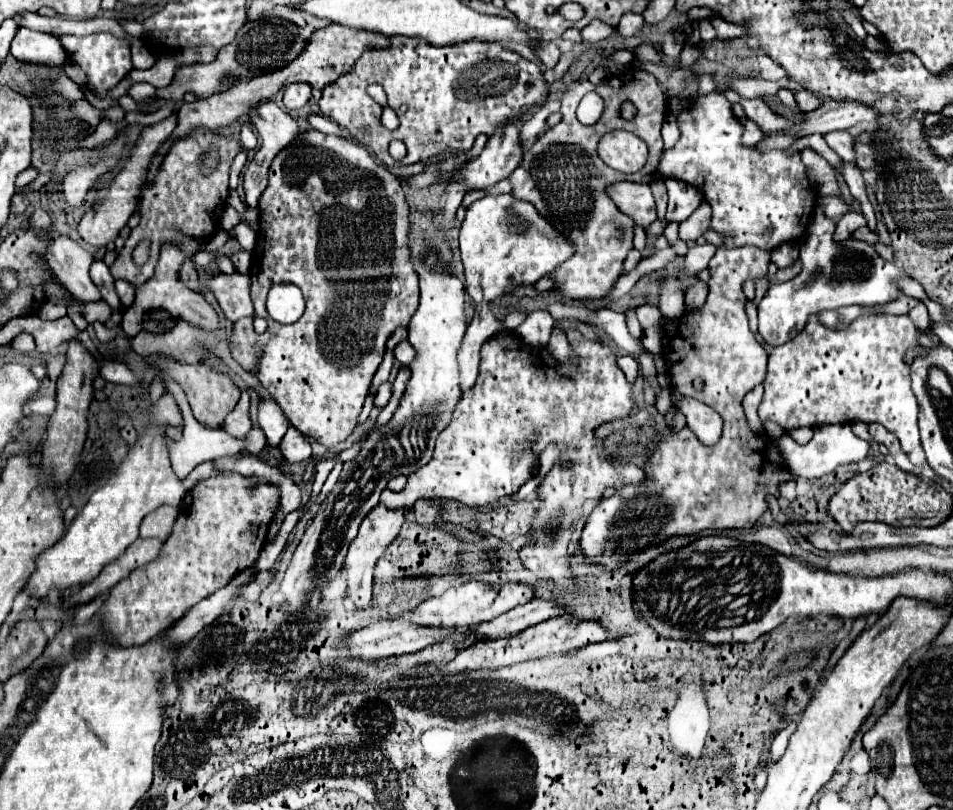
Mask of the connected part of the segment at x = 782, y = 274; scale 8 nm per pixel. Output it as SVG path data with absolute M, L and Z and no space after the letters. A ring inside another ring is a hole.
M797 260L791 267L778 269L776 279L779 282L788 281L800 273L801 267L801 261Z

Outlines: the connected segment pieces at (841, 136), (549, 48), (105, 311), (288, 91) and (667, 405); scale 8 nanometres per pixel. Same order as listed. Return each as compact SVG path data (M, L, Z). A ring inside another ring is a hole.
M831 131L825 135L827 145L847 163L855 163L855 147L849 131Z
M543 43L543 45L537 47L535 51L537 51L537 55L541 57L543 65L547 65L547 67L555 67L555 65L557 65L557 61L559 61L559 51L557 51L557 45L555 45L555 43Z
M101 301L101 303L83 303L83 317L89 323L93 323L93 321L105 323L109 319L109 315L111 315L111 307L105 301Z
M291 83L291 87L285 87L283 103L287 109L299 109L311 99L311 85L307 83Z
M661 388L656 396L655 406L662 415L665 415L672 407L669 388Z

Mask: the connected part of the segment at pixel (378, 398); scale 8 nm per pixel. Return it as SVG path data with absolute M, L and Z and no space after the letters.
M385 381L385 383L377 389L377 393L375 393L375 405L385 407L385 405L389 403L389 399L391 399L391 389L393 389L393 385L391 385L389 381Z

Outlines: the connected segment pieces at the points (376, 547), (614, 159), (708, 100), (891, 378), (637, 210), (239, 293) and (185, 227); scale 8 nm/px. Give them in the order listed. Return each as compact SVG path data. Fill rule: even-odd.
M377 505L375 511L369 511L369 515L363 519L357 537L349 545L349 553L345 557L343 565L343 577L347 581L347 593L351 595L357 609L367 609L371 603L371 579L373 579L373 567L377 559L385 553L385 547L397 537L399 529L403 525L403 509L387 509L385 505Z
M611 131L599 141L599 157L621 173L637 173L645 165L648 147L629 131Z
M721 93L697 97L693 105L679 115L677 121L681 127L681 137L675 147L661 153L659 173L669 179L697 187L703 193L705 201L713 209L711 229L727 235L725 247L755 245L761 249L775 249L787 241L795 241L805 235L803 231L809 223L809 205L815 205L817 193L807 177L807 167L803 165L799 153L787 153L787 149L773 149L761 153L757 147L743 145L743 125L733 115L731 103Z
M861 315L843 331L827 329L815 317L811 317L801 335L797 335L789 345L775 347L769 355L767 379L763 381L765 395L759 405L761 423L773 421L787 433L799 427L817 427L829 423L879 423L895 433L903 451L909 453L919 445L919 409L911 391L909 363L905 363L905 355L907 351L913 351L913 357L925 357L929 353L929 349L919 343L917 331L919 329L907 315Z
M621 181L607 189L615 205L627 213L639 227L647 229L657 219L657 207L651 195L651 189L641 183Z
M219 273L209 281L207 287L215 293L223 313L233 323L243 317L253 315L253 303L249 297L249 275L241 275L241 273L223 275L223 273Z
M203 129L187 135L187 139L179 139L173 143L173 147L169 149L169 153L165 155L161 163L155 183L149 189L145 189L141 195L141 205L139 205L141 221L131 231L129 239L125 241L125 247L121 249L119 257L113 263L115 265L113 271L117 279L125 279L135 289L139 289L147 279L153 277L161 247L165 243L171 243L171 245L177 245L185 253L185 261L179 269L179 281L187 285L189 289L203 293L203 283L195 269L193 257L197 251L201 251L201 247L205 245L205 239L199 239L193 235L219 231L219 219L225 209L225 201L229 197L229 167L239 151L241 151L241 145L233 137L223 137L217 131L203 131ZM213 147L217 149L217 167L207 169L203 159L209 155ZM141 239L151 241L151 259L143 267L135 267L131 261L131 253Z

